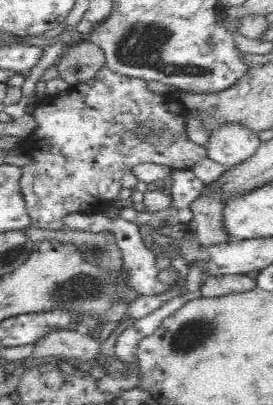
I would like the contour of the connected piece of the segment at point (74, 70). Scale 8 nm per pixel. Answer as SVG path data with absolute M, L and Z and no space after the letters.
M84 37L82 43L67 49L57 61L59 77L69 85L93 79L106 65L106 57L99 45Z

